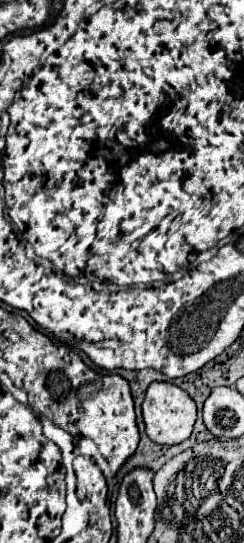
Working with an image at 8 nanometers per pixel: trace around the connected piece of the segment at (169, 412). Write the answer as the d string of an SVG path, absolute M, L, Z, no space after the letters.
M154 381L146 389L146 397L142 403L142 415L144 415L144 423L146 423L146 435L154 443L176 445L190 437L194 421L196 421L196 405L194 405L192 397L182 387L178 387L174 383Z

